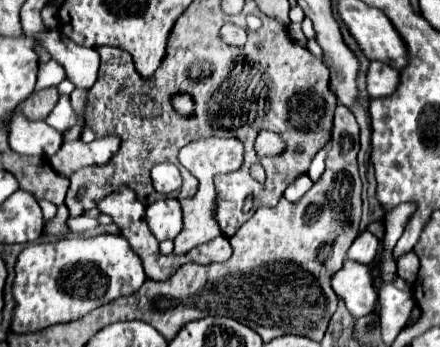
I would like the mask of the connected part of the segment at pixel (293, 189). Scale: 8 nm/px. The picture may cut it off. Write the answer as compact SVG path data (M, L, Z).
M304 174L304 176L300 176L294 184L290 184L288 188L286 188L286 192L284 192L284 198L288 200L288 202L292 202L292 204L296 204L308 190L312 188L312 182L310 182L310 178L308 178L308 174Z

